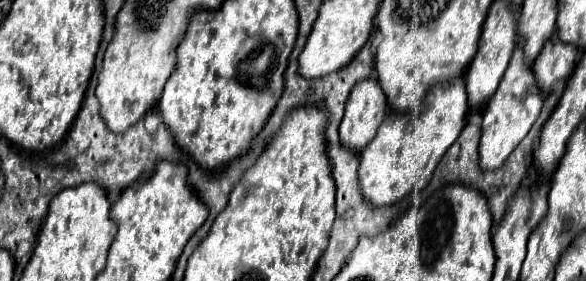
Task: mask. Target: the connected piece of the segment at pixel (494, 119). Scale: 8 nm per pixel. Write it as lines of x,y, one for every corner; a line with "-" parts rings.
520,39
516,43
510,65
508,65
496,93
488,99
488,103
482,111
484,121
482,121
482,137
480,137
478,155
480,155
480,167
484,171
494,171
496,167
500,167
504,163
504,159
508,159
508,155
518,147
518,143
528,135
530,127
540,117
540,111
542,111
542,105
546,99
532,75
532,67
524,61
522,47
524,45

